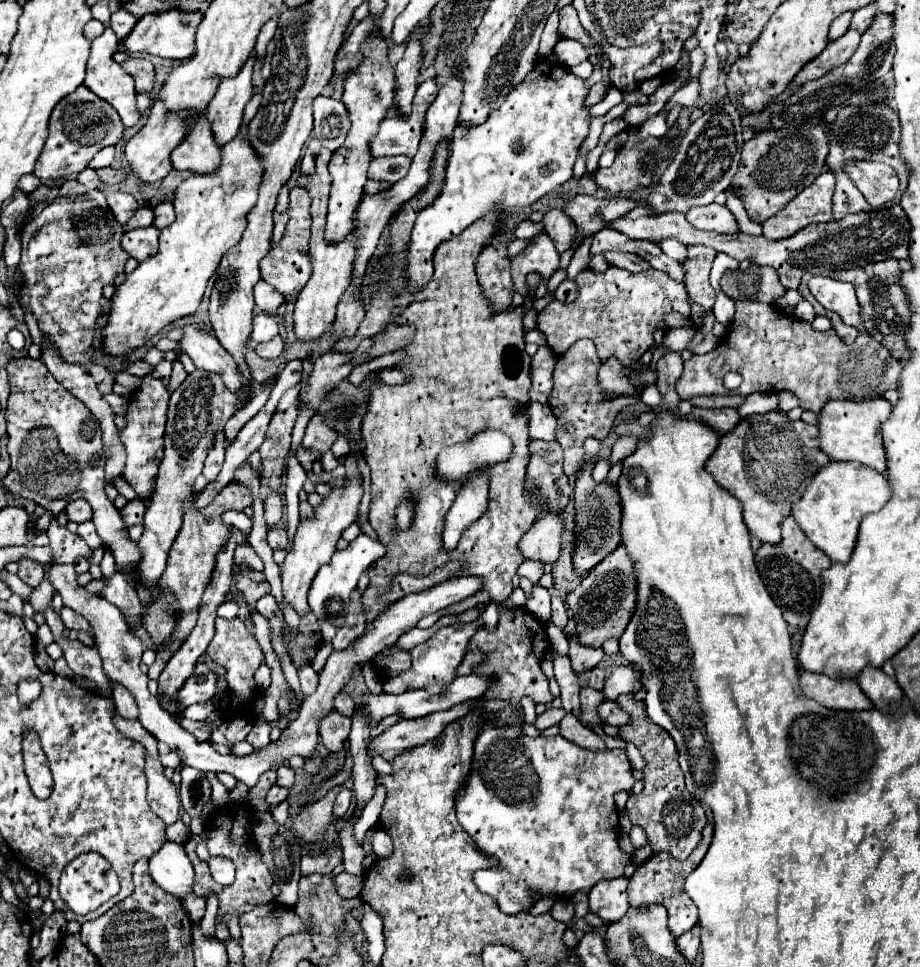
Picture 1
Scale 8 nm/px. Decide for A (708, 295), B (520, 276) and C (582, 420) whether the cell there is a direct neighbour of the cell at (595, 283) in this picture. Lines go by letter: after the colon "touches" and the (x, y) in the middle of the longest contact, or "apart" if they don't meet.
A: touches (687, 292)
B: apart
C: touches (590, 340)

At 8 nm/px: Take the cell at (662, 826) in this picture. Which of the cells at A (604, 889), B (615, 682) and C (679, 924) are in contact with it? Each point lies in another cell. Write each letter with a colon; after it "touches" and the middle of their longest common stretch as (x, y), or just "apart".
A: apart
B: touches (622, 693)
C: touches (690, 853)

